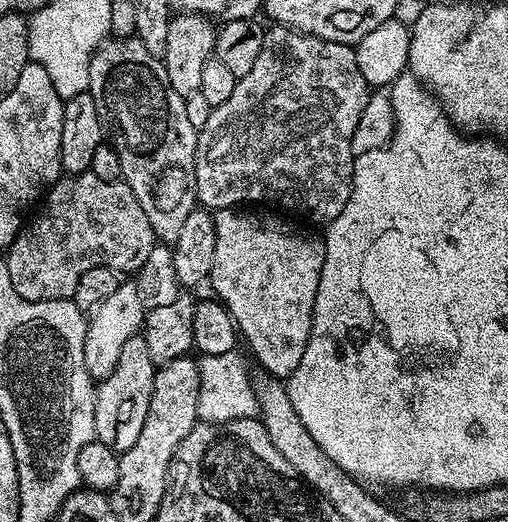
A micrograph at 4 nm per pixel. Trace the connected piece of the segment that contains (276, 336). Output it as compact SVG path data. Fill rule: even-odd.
M221 209L216 212L217 245L215 247L215 261L211 272L212 294L220 299L228 309L233 322L236 324L240 338L249 342L253 355L266 367L264 369L270 376L278 380L288 380L289 375L303 361L303 349L307 349L307 341L311 337L311 325L313 324L313 310L315 309L315 293L319 289L319 277L323 273L323 261L325 260L325 241L320 234L312 235L293 223L284 223L277 215L260 215L257 209Z

